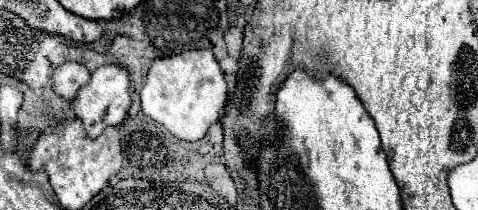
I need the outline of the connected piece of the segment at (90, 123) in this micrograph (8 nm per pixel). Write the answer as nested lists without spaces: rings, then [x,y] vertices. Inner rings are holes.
[[[103,65],[91,73],[91,81],[81,87],[77,97],[71,101],[71,109],[81,119],[85,133],[97,137],[105,127],[119,125],[127,117],[129,103],[129,73],[121,65]]]

